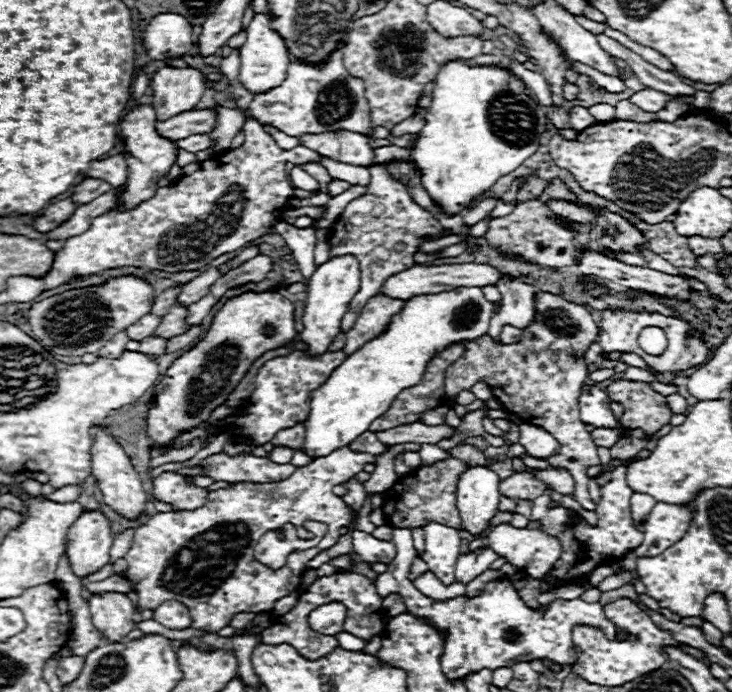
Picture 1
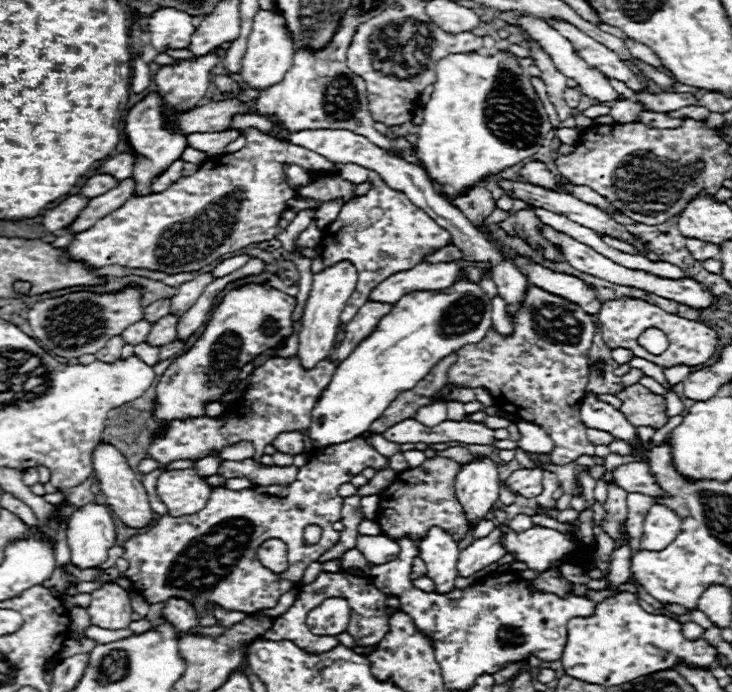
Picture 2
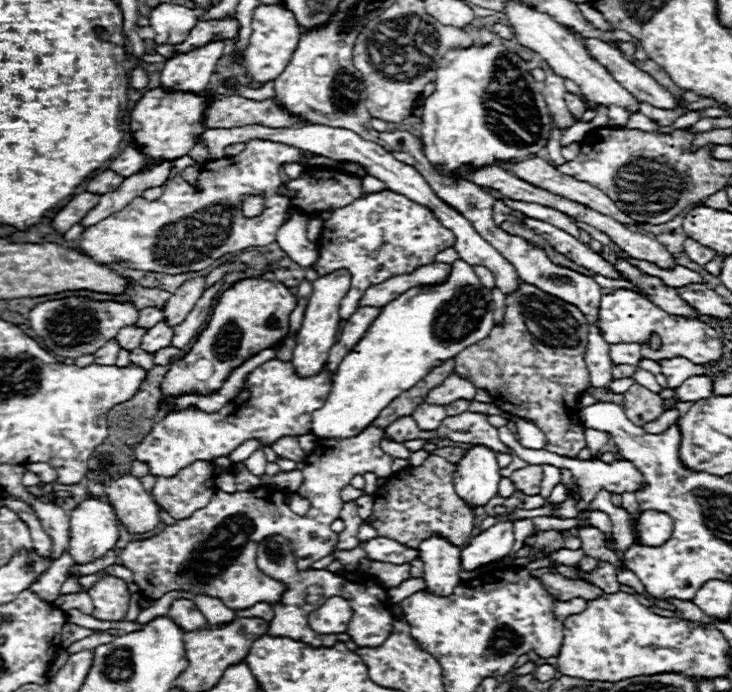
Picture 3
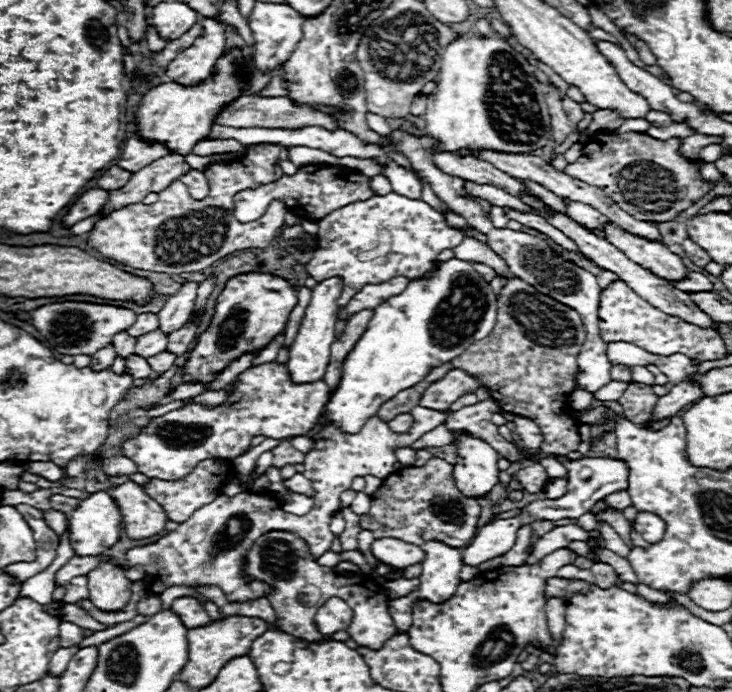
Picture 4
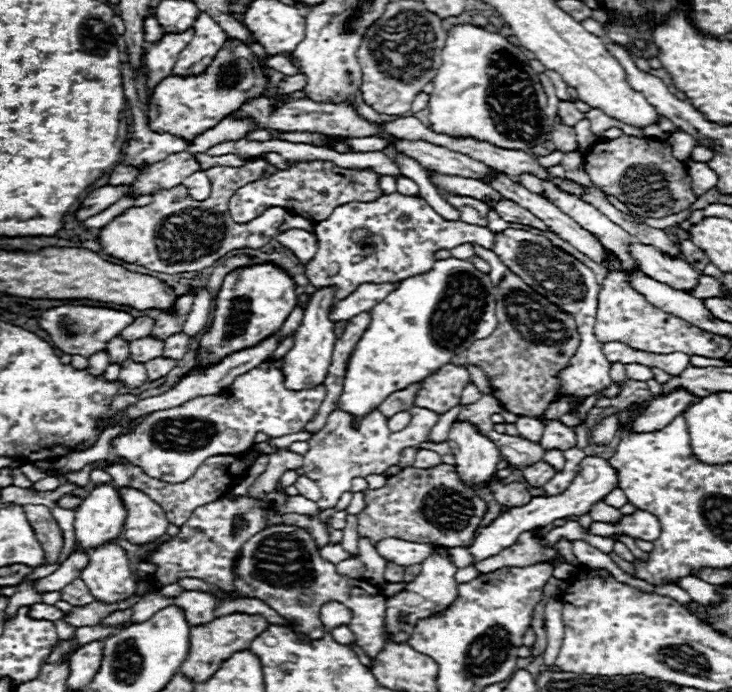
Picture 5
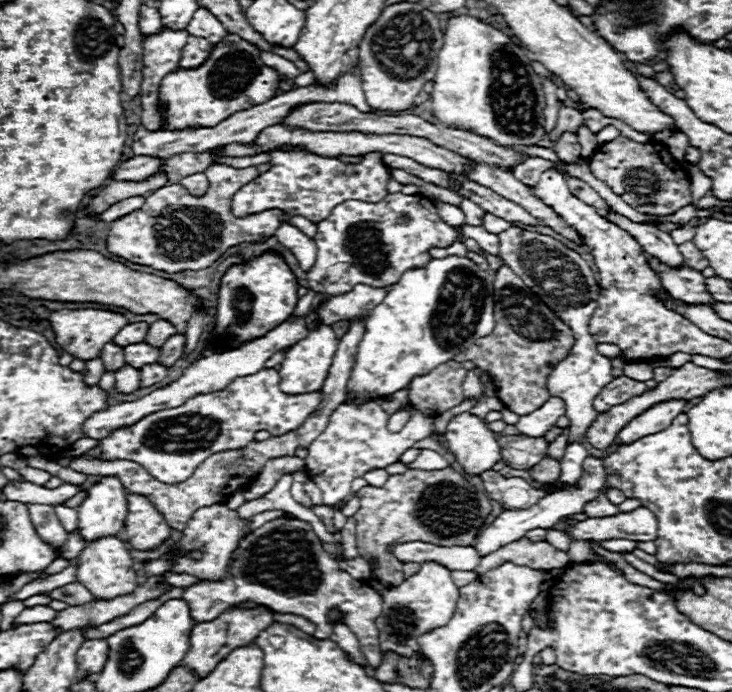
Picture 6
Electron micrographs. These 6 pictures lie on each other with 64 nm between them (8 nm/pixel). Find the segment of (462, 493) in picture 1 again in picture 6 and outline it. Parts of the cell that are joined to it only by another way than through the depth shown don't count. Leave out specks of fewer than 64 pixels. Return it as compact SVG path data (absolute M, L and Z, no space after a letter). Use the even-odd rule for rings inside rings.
M468 412L450 420L446 440L450 452L456 456L456 462L466 474L480 476L482 472L492 470L498 460L502 460L494 432Z

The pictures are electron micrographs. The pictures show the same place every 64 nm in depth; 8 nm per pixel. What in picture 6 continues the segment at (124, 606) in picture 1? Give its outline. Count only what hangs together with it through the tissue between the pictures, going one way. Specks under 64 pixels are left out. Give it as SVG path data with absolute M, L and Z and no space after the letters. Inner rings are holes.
M106 536L106 538L100 538L96 542L90 542L80 552L78 560L80 560L80 566L76 572L76 580L80 584L84 584L96 598L112 600L112 598L124 596L124 594L132 594L138 586L136 572L132 570L130 552L128 552L124 540L120 540L118 536Z

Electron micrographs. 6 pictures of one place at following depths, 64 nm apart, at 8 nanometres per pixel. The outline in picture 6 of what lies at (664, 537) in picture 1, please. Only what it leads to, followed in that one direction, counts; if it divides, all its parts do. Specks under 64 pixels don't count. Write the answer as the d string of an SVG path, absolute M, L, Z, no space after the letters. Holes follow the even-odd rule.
M636 508L626 514L616 514L610 518L588 518L572 526L568 536L572 540L610 540L624 538L636 542L656 540L658 520L646 508Z

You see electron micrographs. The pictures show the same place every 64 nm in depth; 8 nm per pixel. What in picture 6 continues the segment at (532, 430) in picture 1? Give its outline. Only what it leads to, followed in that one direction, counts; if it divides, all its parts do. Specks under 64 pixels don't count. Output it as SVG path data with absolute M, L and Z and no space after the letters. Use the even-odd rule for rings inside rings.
M552 396L540 410L520 416L520 420L516 422L516 428L520 434L530 434L530 438L540 438L564 414L566 414L566 404L562 402L562 398Z

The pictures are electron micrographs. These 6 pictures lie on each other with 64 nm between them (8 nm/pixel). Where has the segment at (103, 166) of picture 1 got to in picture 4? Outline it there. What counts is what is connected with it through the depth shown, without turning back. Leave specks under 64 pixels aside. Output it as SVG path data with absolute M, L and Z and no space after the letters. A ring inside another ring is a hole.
M136 134L126 142L126 148L120 154L120 160L116 162L120 168L130 170L130 172L138 172L140 168L148 166L150 162L162 158L170 154L166 146L160 144L146 144L142 138L138 138Z

